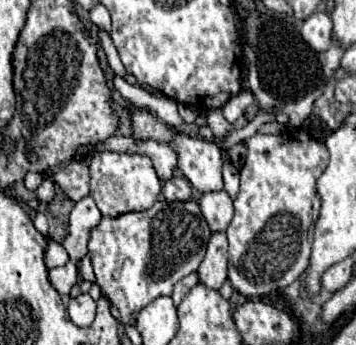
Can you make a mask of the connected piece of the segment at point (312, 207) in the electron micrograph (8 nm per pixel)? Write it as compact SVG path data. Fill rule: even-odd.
M297 128L285 130L281 134L257 132L245 144L247 144L247 158L241 168L241 188L235 198L235 216L227 228L229 280L239 294L247 298L259 298L275 290L287 288L293 280L297 280L303 274L303 270L309 264L313 226L321 208L321 196L317 192L315 180L329 164L329 152L323 142L311 138L305 130Z

